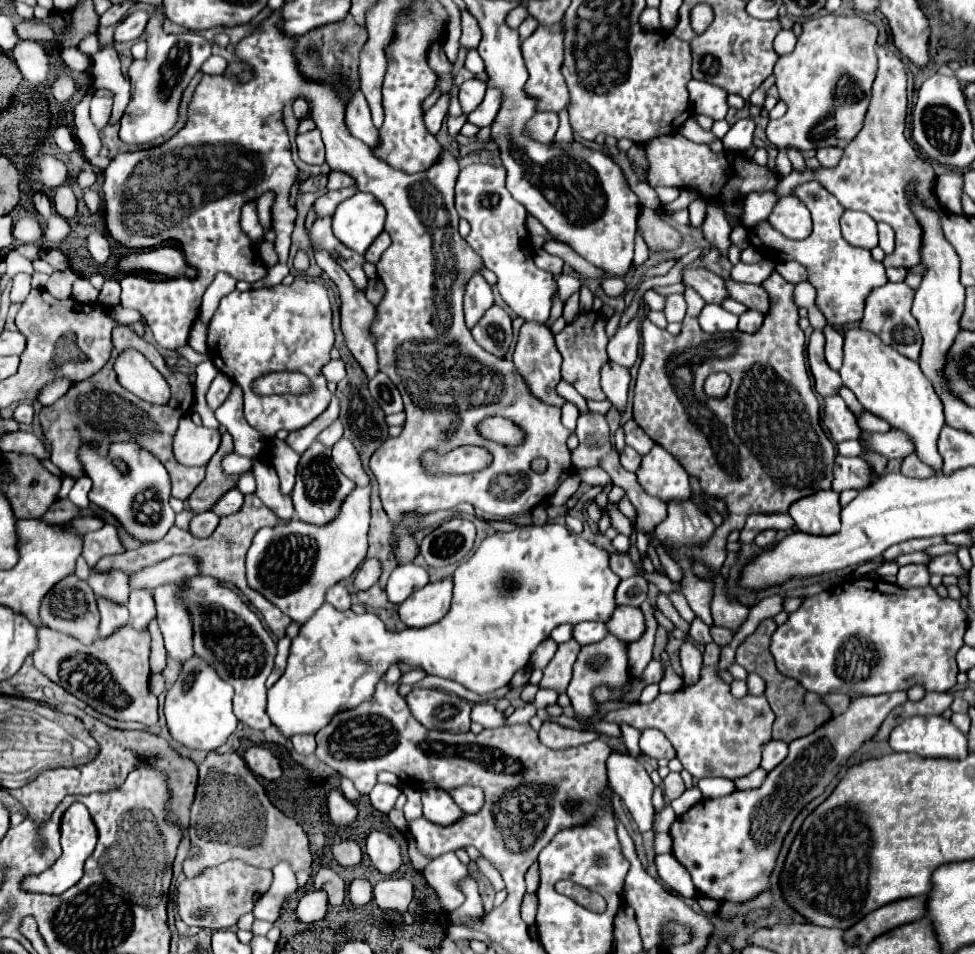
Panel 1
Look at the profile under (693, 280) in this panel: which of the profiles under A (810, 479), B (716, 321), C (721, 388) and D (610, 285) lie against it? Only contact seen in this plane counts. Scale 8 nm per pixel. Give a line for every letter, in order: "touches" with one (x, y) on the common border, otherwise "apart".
A: touches (697, 292)
B: touches (713, 303)
C: apart
D: apart

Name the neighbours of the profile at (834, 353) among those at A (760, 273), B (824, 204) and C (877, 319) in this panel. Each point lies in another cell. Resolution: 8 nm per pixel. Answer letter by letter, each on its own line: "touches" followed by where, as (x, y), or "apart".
A: apart
B: touches (834, 327)
C: apart

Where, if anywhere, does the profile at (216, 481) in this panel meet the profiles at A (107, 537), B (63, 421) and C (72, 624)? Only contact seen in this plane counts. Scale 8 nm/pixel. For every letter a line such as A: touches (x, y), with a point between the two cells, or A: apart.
A: apart
B: touches (198, 484)
C: apart

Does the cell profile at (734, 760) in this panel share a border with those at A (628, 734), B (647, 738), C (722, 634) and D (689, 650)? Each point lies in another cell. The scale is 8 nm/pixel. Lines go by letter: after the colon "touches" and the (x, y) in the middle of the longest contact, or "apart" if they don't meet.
A: touches (631, 726)
B: touches (664, 737)
C: touches (729, 641)
D: touches (697, 681)

